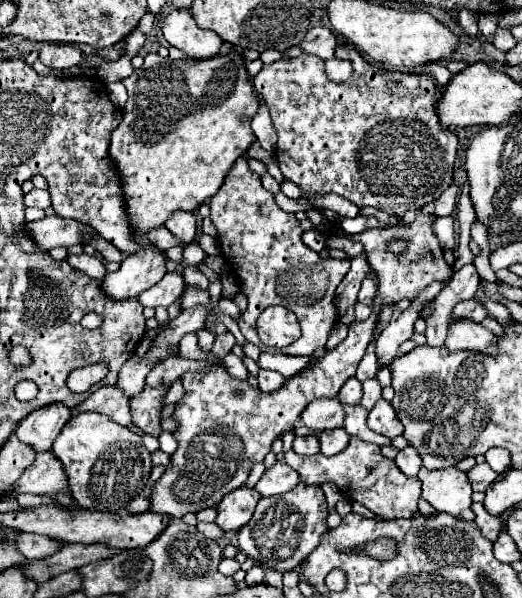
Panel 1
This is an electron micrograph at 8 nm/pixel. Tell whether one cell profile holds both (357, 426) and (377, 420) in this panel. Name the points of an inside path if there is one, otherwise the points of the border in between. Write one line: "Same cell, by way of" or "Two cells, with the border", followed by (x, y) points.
Two cells, with the border (368, 410), (366, 422), (369, 426), (369, 429), (371, 429), (371, 431), (374, 431), (375, 433), (391, 438)

